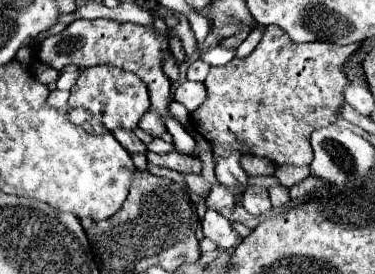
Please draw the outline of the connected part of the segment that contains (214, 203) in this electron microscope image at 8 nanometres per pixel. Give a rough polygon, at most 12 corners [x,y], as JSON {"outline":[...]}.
{"outline":[[215,183],[205,199],[209,209],[233,207],[239,193],[227,185]]}

